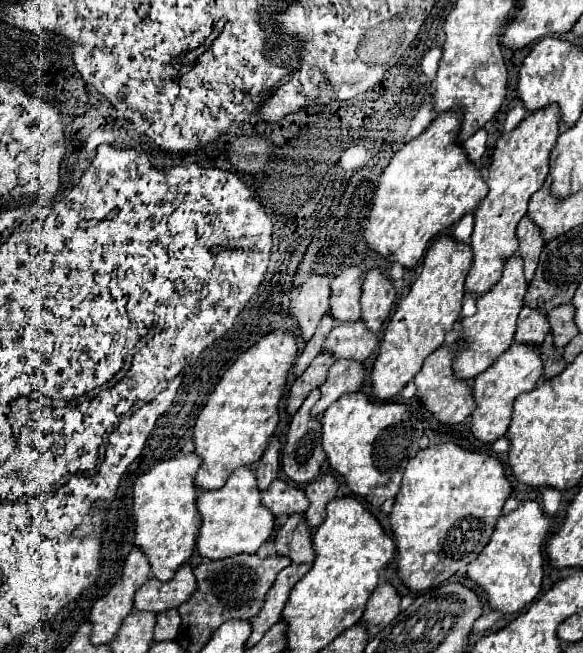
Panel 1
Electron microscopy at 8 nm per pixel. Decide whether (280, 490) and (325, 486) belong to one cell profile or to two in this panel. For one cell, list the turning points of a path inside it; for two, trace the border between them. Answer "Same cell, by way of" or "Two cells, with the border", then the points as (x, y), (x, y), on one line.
Two cells, with the border (302, 486), (304, 493), (306, 494), (307, 500), (309, 501), (309, 507), (307, 508), (307, 511), (303, 514)

